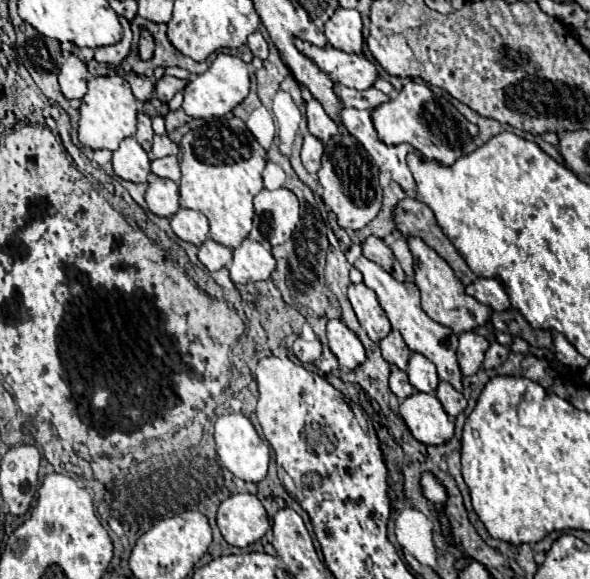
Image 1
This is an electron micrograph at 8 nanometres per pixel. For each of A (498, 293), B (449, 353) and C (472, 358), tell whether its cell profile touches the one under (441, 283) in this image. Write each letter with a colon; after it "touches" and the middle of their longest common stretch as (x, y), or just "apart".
A: touches (476, 298)
B: touches (428, 314)
C: touches (466, 331)

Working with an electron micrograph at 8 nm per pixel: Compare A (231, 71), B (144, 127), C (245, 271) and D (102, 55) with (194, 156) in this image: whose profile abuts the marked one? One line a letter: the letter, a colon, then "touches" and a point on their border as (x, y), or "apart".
A: touches (218, 116)
B: apart
C: touches (239, 243)
D: apart

